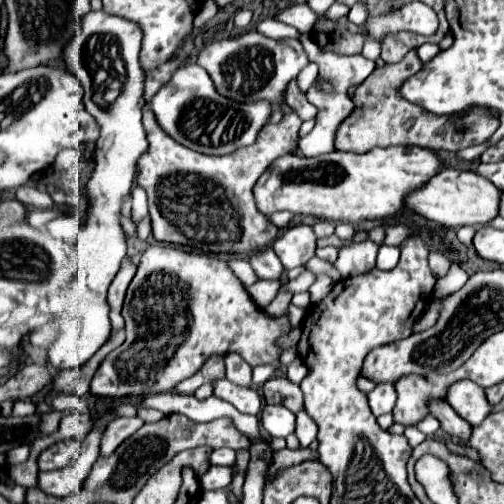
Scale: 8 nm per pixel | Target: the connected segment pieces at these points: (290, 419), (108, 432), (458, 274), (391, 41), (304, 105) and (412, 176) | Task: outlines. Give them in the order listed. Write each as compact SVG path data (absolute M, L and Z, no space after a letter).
M264 406L262 410L262 428L270 436L286 438L288 434L294 432L294 422L296 416L284 406Z
M136 416L134 418L116 418L108 424L100 440L100 456L110 456L120 442L126 440L136 430Z
M457 262L452 263L447 274L437 279L433 296L443 298L460 290L468 278L468 274L461 268L460 264Z
M442 16L440 22L440 38L430 38L430 36L422 36L422 34L414 34L414 32L396 32L390 36L384 36L382 40L382 60L384 62L400 62L410 50L418 48L424 42L440 42L442 36L448 30L448 22Z
M296 78L286 86L284 92L284 102L302 118L302 120L310 120L316 116L316 108L306 100L306 96L302 94L302 90L296 84Z
M388 146L372 148L370 152L340 152L306 158L300 154L286 154L258 178L254 184L256 208L262 214L288 210L324 218L332 222L382 220L402 210L404 198L424 186L440 170L440 160L432 150L420 146Z

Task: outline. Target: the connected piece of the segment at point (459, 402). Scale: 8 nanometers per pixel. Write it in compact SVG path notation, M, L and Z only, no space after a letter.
M460 380L452 384L446 400L472 426L478 426L492 412L492 404L486 400L484 388L472 380Z

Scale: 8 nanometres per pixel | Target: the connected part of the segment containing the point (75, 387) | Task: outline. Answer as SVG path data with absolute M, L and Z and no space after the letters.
M118 330L90 360L86 360L86 364L82 364L82 368L76 370L62 370L52 384L54 392L62 392L62 394L78 394L78 392L88 392L90 388L90 380L96 372L96 368L100 366L102 358L114 350L120 342L124 342L124 330Z

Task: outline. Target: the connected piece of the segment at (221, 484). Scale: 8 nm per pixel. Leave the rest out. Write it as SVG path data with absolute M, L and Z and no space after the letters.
M210 466L206 474L200 478L204 490L218 490L226 488L232 482L232 472L228 466Z

